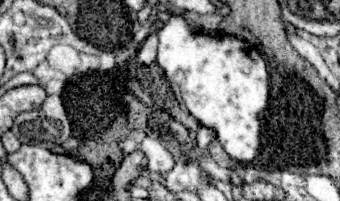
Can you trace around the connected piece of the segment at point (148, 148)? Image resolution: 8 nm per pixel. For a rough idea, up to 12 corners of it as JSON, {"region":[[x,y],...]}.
{"region":[[144,138],[140,150],[148,170],[166,176],[174,166],[172,154],[154,138]]}

